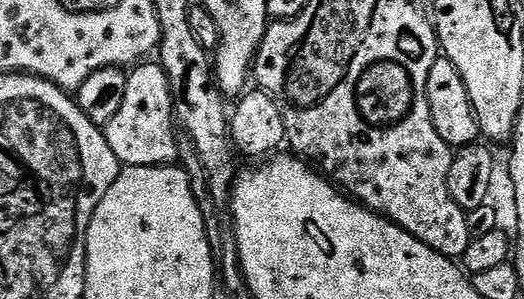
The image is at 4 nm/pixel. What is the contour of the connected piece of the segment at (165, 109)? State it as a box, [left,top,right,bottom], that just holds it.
[104,63,179,168]

